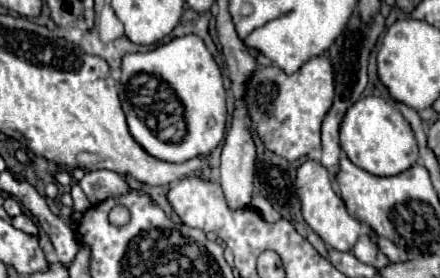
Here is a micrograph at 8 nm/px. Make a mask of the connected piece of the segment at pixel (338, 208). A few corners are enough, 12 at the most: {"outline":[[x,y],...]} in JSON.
{"outline":[[323,164],[297,170],[305,222],[335,250],[363,232]]}

